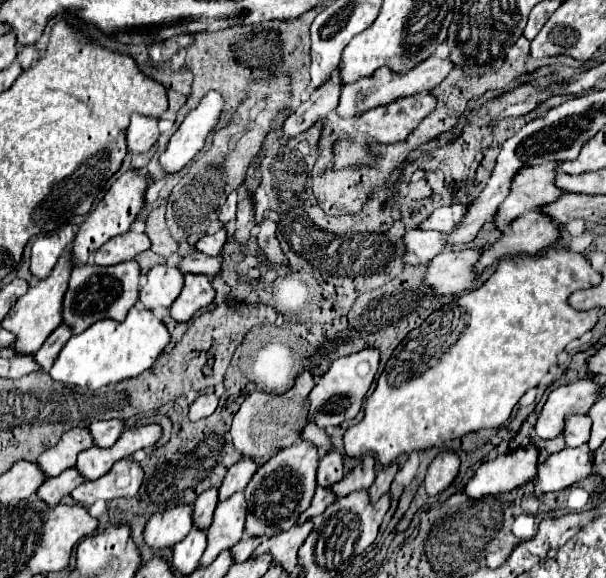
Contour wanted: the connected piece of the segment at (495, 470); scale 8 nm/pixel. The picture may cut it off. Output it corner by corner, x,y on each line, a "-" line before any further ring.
526,447
486,461
478,467
476,475
468,481
462,493
468,499
480,499
486,495
512,491
536,477
536,457
538,449

